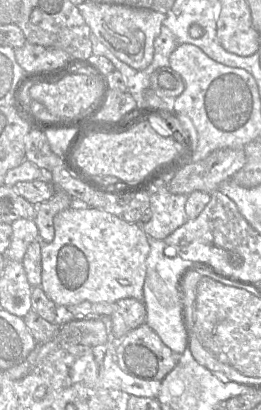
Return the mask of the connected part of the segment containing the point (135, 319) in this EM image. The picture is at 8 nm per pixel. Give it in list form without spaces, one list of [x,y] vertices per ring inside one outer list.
[[[134,298],[119,300],[117,309],[111,314],[112,332],[116,341],[131,330],[146,323],[146,307],[143,301]]]

